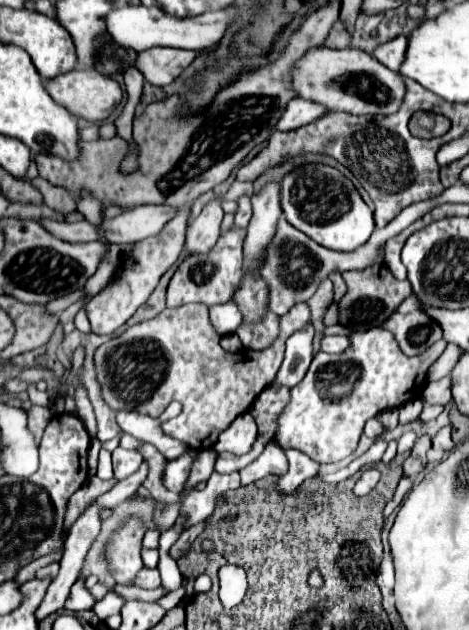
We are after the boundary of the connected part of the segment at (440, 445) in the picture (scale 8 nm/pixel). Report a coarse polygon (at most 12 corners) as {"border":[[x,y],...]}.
{"border":[[451,426],[433,436],[433,448],[449,452],[453,448]]}

